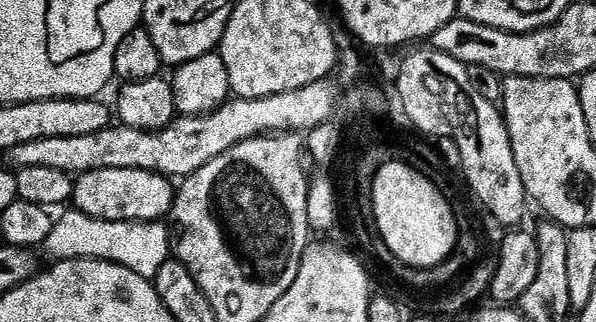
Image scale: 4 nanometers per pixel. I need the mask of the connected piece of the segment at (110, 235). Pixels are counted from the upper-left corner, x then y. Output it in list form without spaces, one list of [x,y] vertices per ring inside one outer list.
[[[79,220],[83,222],[62,222],[56,221],[53,232],[45,244],[45,250],[52,254],[55,260],[70,260],[73,258],[96,258],[102,262],[115,262],[118,266],[127,266],[133,272],[137,272],[148,280],[154,280],[161,264],[172,257],[173,238],[163,227],[162,221],[158,222],[101,222],[98,220]]]

